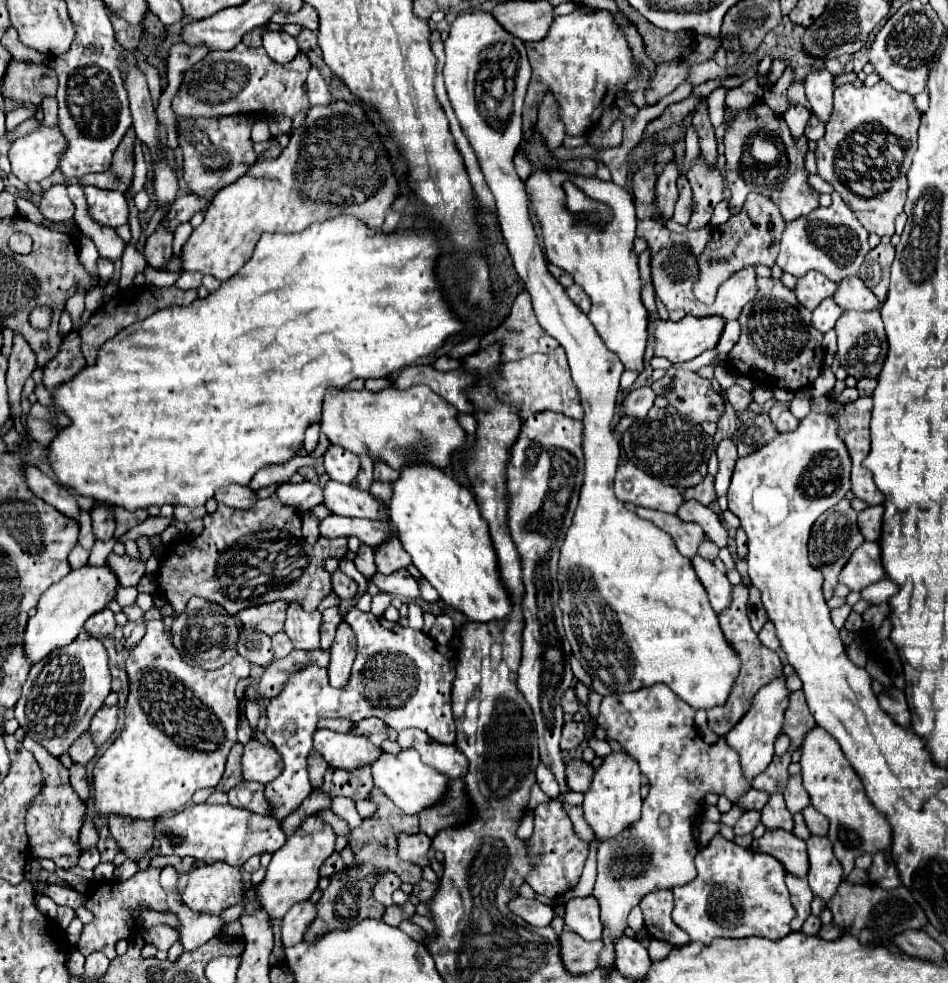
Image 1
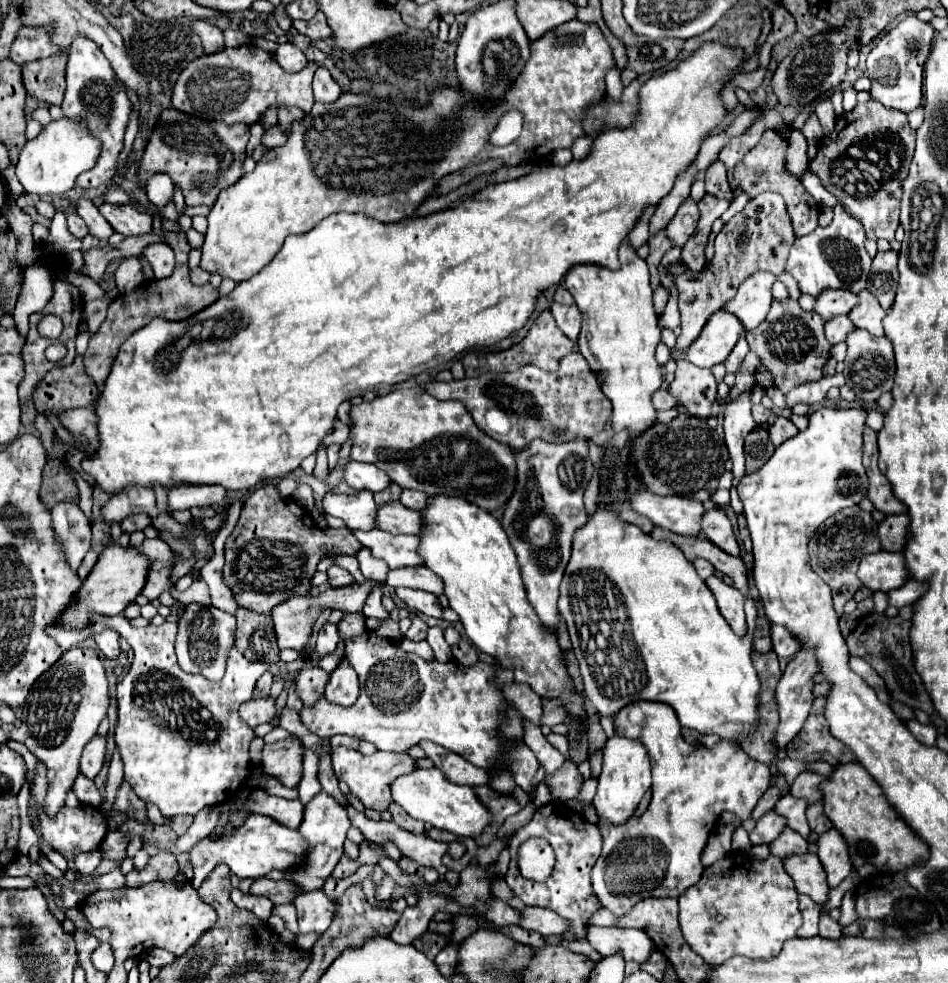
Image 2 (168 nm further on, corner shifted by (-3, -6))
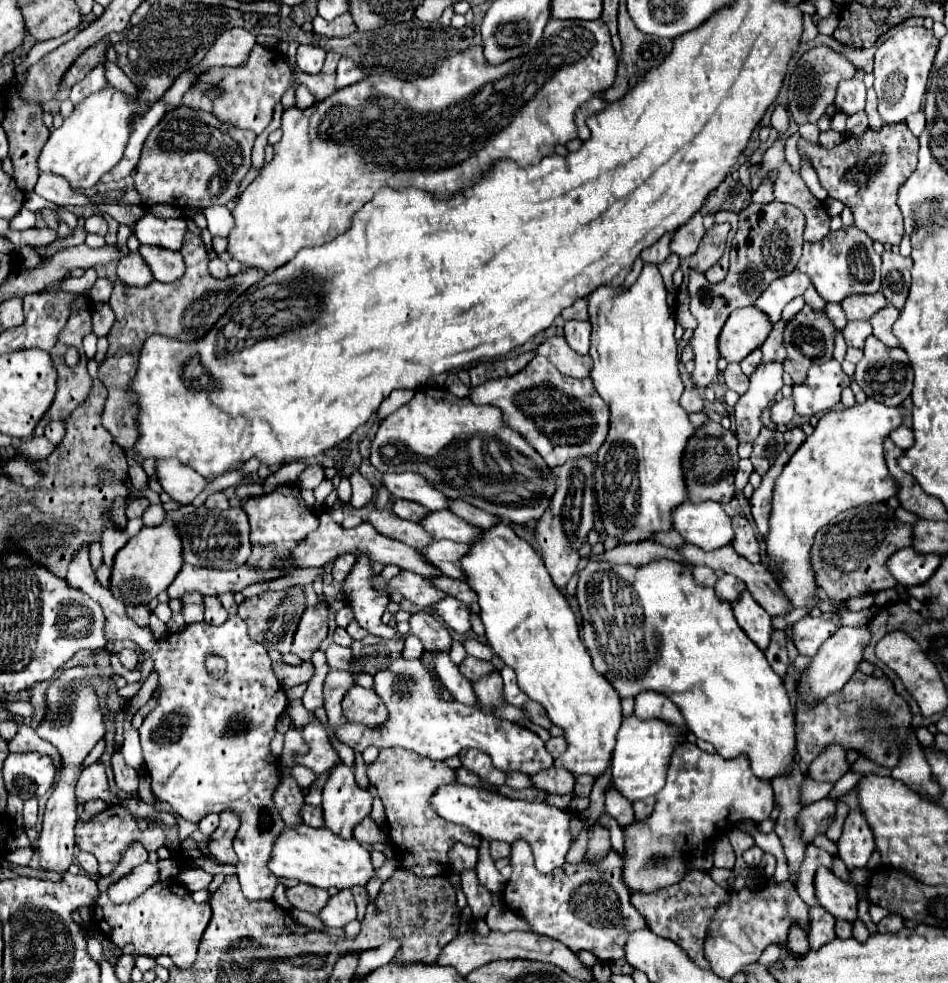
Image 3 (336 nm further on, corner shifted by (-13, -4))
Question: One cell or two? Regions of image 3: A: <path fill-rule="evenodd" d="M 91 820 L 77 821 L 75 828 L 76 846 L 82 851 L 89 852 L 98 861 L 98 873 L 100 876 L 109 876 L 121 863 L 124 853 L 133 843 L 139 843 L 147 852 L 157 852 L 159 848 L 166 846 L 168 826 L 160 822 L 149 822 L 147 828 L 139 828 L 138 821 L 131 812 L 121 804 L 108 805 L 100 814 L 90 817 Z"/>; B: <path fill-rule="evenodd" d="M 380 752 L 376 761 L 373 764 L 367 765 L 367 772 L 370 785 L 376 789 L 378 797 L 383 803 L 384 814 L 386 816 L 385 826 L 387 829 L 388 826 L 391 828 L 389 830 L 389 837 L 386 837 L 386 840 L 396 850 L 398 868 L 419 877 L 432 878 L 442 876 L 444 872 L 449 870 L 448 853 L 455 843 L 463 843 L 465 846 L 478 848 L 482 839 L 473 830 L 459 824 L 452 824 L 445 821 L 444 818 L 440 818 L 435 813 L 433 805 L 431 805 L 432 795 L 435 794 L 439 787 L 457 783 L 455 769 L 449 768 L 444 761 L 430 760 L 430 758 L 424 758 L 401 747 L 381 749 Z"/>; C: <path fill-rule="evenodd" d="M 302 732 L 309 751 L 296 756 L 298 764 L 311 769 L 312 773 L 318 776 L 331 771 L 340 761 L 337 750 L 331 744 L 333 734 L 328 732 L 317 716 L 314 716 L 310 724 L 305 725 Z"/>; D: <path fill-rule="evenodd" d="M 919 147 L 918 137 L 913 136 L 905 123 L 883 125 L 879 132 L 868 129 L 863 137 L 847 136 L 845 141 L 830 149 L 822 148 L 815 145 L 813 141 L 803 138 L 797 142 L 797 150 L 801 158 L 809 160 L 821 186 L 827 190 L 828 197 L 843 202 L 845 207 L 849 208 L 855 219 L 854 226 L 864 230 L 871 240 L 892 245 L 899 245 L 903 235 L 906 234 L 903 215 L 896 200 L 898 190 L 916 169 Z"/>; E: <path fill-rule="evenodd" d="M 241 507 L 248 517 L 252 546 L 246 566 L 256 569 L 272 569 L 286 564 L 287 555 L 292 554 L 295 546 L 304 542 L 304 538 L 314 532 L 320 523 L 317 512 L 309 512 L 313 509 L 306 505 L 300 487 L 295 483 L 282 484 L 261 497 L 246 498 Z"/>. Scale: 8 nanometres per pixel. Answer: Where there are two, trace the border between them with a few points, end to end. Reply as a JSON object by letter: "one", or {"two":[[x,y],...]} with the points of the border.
{"A":"one","B":"one","C":"one","D":"one","E":"one"}

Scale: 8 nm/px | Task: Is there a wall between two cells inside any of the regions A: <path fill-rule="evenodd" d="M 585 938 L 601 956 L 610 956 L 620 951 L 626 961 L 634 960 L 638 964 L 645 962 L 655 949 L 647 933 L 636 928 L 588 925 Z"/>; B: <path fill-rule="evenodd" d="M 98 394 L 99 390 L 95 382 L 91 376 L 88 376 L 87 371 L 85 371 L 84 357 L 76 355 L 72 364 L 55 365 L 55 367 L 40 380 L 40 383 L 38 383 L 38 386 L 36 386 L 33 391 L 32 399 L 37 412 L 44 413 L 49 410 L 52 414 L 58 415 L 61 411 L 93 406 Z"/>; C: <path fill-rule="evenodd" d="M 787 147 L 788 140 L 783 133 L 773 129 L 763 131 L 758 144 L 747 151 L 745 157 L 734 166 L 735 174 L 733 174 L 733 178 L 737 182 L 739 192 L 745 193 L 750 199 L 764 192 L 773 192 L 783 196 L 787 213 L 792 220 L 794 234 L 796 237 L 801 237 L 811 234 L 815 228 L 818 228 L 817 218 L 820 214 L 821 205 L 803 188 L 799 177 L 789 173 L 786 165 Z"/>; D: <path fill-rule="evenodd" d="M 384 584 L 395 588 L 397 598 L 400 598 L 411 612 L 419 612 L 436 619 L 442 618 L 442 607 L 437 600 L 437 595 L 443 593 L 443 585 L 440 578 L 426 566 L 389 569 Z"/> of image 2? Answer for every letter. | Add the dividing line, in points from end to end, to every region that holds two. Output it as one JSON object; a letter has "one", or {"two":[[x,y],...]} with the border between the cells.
{"A":"one","B":"one","C":"one","D":{"two":[[395,588],[397,586],[413,587],[430,591],[436,595]]}}

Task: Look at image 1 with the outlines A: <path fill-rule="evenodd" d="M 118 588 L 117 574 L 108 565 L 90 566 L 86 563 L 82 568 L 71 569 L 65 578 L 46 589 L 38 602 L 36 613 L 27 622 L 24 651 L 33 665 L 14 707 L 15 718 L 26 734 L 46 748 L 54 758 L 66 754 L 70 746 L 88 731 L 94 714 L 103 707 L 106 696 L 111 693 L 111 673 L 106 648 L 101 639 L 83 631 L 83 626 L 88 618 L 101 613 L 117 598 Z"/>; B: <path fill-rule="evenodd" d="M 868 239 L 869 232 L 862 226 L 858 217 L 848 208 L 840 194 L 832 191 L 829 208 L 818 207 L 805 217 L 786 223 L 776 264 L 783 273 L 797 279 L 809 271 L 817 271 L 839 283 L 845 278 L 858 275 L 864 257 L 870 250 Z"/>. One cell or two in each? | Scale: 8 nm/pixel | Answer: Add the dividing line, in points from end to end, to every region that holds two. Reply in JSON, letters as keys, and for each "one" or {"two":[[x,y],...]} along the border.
{"A":{"two":[[82,630],[72,641],[53,649],[43,658],[33,663]]},"B":"one"}

